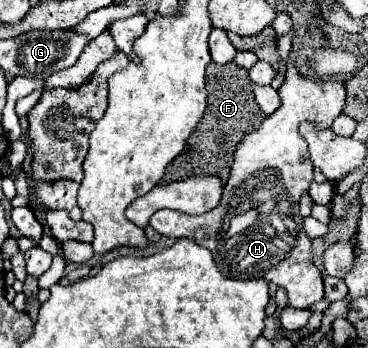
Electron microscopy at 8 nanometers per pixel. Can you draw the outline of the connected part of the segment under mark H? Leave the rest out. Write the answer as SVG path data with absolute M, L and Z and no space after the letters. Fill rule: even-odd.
M288 56L286 82L280 88L280 98L282 98L280 108L272 116L268 116L256 132L248 134L238 144L236 154L234 154L232 172L230 172L230 178L226 182L226 188L224 188L222 204L218 208L214 208L206 214L200 214L200 216L190 216L190 214L182 214L182 212L174 212L174 210L158 210L150 218L150 226L162 236L190 238L196 244L208 248L214 254L218 268L226 276L236 278L236 280L264 278L268 282L274 282L278 288L286 290L290 306L308 308L310 304L322 300L324 286L322 286L322 272L312 262L312 242L304 234L302 216L298 212L298 202L314 178L310 154L306 152L306 140L298 134L298 126L300 126L300 122L308 120L308 122L316 122L320 128L330 128L332 122L344 110L346 86L340 80L320 80L320 78L302 76L296 68L296 58ZM248 210L256 212L258 216L260 214L276 214L276 224L232 224L232 216L246 214Z

